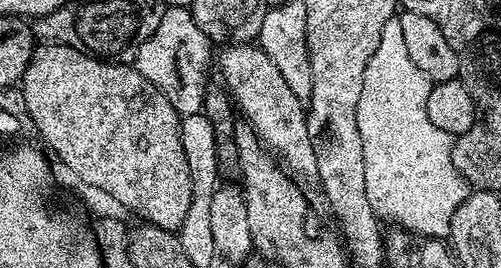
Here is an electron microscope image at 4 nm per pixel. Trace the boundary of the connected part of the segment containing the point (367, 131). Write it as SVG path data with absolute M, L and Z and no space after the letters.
M394 16L382 27L382 39L370 63L366 63L366 79L362 79L362 99L358 99L358 135L362 135L362 159L366 163L366 196L381 222L392 220L393 226L418 233L422 237L447 238L452 231L454 211L470 192L468 180L452 162L453 134L438 131L426 115L426 99L430 99L433 82L414 67L402 36L402 23Z

